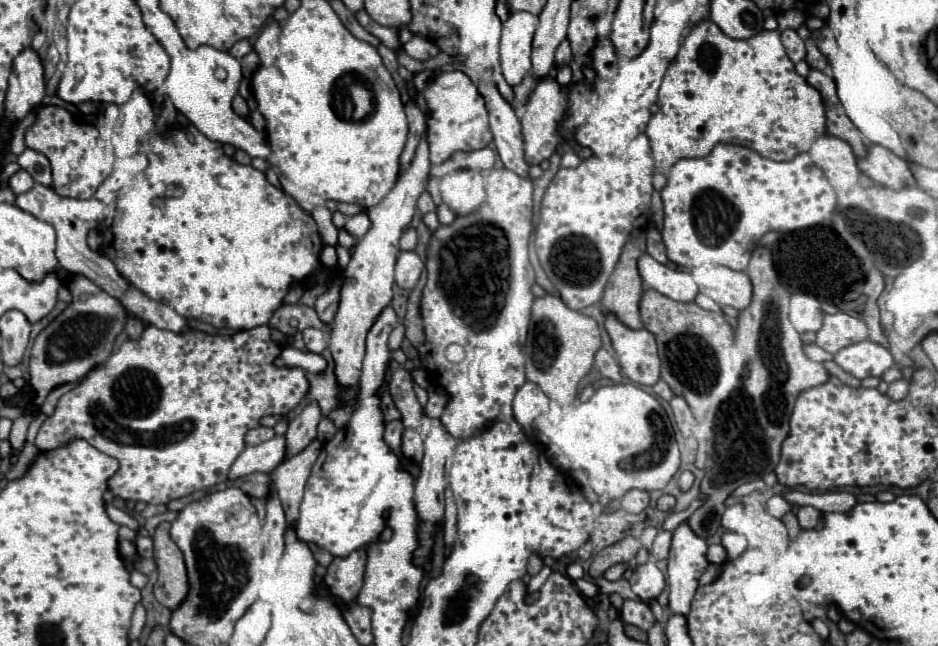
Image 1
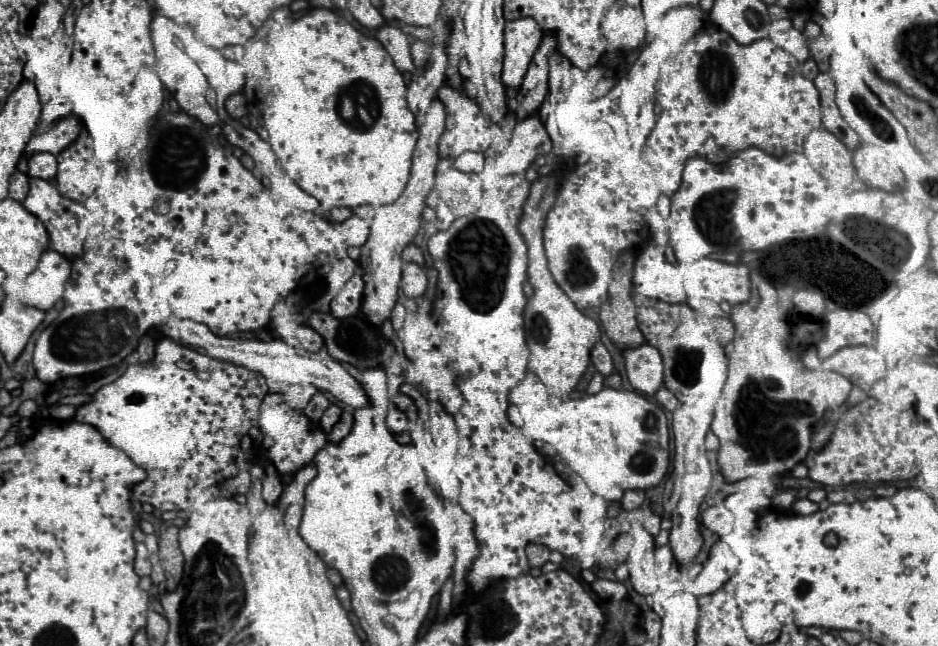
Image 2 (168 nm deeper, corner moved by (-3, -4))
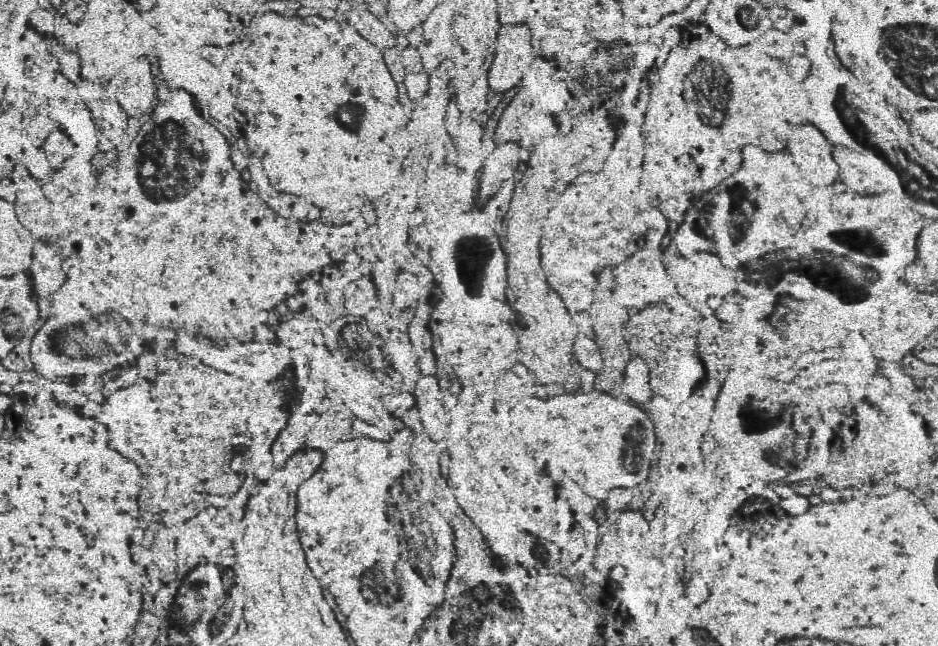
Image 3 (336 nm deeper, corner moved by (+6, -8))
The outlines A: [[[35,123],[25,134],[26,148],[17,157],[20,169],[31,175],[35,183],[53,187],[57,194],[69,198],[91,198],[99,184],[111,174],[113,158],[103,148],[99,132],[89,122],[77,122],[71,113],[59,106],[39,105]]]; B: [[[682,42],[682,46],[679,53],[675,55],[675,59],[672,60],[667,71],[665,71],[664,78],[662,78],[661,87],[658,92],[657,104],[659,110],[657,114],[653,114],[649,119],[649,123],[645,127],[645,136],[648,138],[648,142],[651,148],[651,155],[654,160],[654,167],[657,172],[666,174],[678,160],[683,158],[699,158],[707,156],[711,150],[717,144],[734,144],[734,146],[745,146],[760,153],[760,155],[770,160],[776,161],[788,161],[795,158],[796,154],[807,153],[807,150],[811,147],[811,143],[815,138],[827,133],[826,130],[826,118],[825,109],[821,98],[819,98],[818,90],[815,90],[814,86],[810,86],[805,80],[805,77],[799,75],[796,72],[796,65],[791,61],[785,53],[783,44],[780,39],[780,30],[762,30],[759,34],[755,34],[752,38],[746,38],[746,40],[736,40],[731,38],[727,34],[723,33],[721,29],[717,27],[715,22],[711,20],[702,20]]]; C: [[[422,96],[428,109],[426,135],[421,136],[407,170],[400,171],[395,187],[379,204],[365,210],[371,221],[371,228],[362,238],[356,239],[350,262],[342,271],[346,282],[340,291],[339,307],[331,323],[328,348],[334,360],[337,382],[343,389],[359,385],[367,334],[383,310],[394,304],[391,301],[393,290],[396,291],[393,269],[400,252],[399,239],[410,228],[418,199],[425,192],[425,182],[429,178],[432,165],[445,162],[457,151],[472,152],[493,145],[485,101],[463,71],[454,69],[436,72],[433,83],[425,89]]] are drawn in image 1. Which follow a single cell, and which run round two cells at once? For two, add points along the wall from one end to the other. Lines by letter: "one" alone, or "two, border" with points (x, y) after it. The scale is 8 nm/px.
A: two, border (27, 147), (40, 151), (48, 160), (51, 169), (52, 186)
B: one
C: two, border (426, 135), (429, 160), (432, 164)

